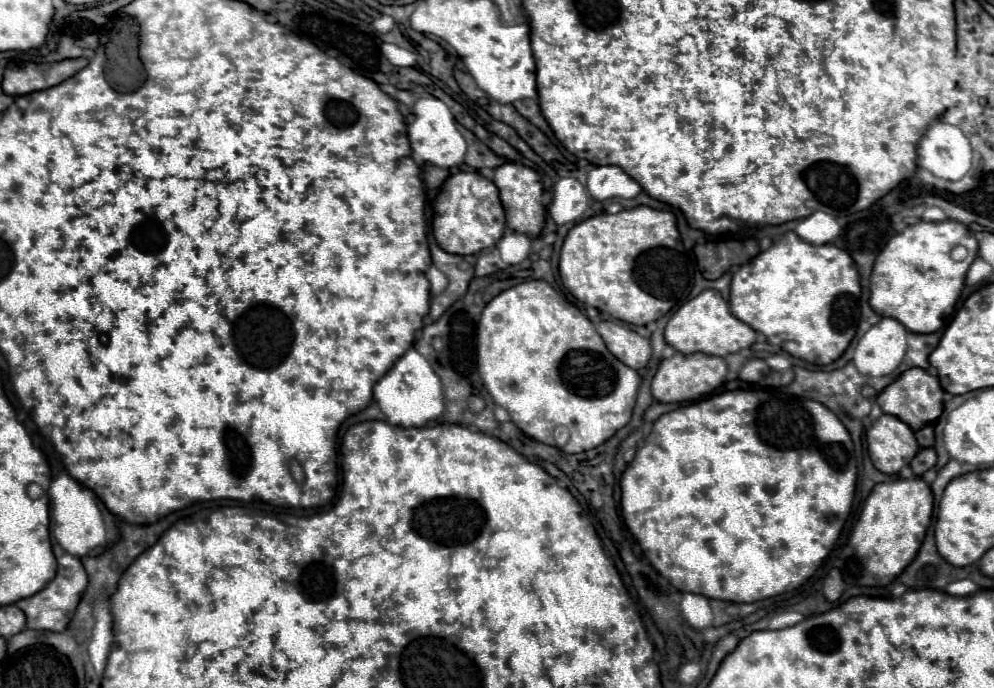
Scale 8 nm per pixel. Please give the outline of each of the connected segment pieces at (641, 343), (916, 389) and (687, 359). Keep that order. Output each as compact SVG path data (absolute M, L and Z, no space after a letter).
M610 320L598 322L596 330L604 338L608 350L626 366L640 370L648 364L652 348L650 348L650 342L642 338L638 332Z
M910 368L906 372L902 372L892 384L888 384L880 394L878 394L878 404L886 414L892 414L896 418L900 418L902 422L906 422L912 430L922 428L924 424L932 424L936 422L936 418L942 414L942 406L944 406L944 390L938 382L936 376L928 374L922 368Z
M676 352L672 358L660 362L652 380L652 396L660 402L692 402L718 390L724 384L726 374L728 374L728 364L720 356L710 356L702 352L696 354Z

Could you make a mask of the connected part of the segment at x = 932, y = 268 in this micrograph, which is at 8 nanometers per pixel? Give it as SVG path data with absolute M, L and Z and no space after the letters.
M958 220L942 222L916 222L906 226L900 234L894 234L888 244L880 250L872 276L870 276L870 306L880 314L892 314L898 322L904 322L910 332L930 334L944 326L944 320L954 312L954 304L960 298L966 272L978 256L978 242L974 234Z

